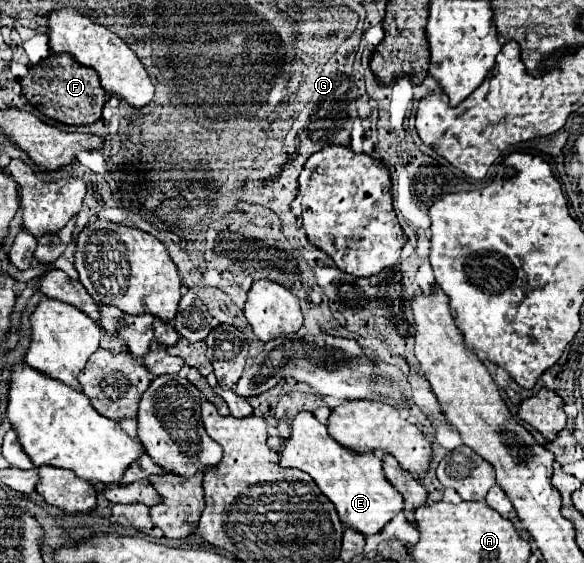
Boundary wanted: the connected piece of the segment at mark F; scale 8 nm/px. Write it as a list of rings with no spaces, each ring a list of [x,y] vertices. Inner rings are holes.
[[[51,54],[43,62],[29,68],[29,74],[19,80],[25,98],[47,118],[61,124],[87,126],[101,118],[101,110],[107,102],[107,92],[99,84],[99,76],[93,68],[77,64],[67,54]]]

